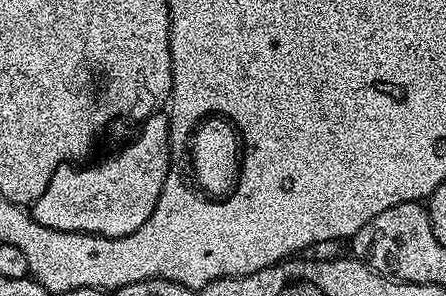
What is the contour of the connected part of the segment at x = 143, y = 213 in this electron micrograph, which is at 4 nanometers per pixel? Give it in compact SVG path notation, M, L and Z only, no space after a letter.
M153 112L140 126L133 141L95 164L75 168L76 165L67 163L57 167L43 194L30 207L33 220L60 232L87 232L105 237L134 233L154 212L170 164L168 115Z

